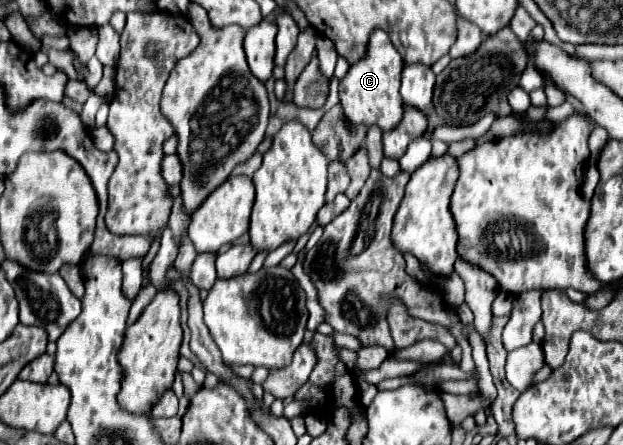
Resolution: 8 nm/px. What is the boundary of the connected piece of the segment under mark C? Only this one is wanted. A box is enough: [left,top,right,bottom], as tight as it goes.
[340,28,404,130]

